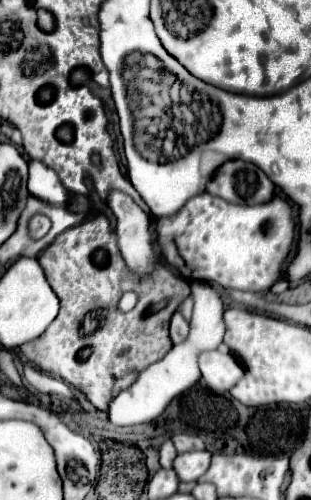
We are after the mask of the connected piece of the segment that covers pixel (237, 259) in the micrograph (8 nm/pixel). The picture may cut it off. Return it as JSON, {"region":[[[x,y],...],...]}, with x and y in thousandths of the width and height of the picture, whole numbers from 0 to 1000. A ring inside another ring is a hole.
{"region":[[[643,386],[559,434],[508,438],[502,458],[521,518],[585,554],[778,582],[868,578],[913,550],[913,526],[945,486],[939,410],[907,394],[881,394],[855,410],[752,410]]]}

